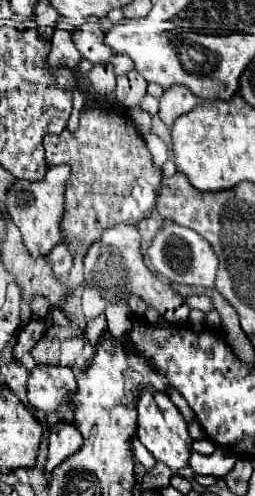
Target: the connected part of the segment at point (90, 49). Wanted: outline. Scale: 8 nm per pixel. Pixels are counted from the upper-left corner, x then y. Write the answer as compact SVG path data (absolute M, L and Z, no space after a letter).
M88 20L80 28L76 28L72 34L72 40L80 50L80 54L94 64L100 64L100 62L106 64L112 60L110 46L104 42L104 36L106 36L104 30L106 28L102 26L100 20Z

